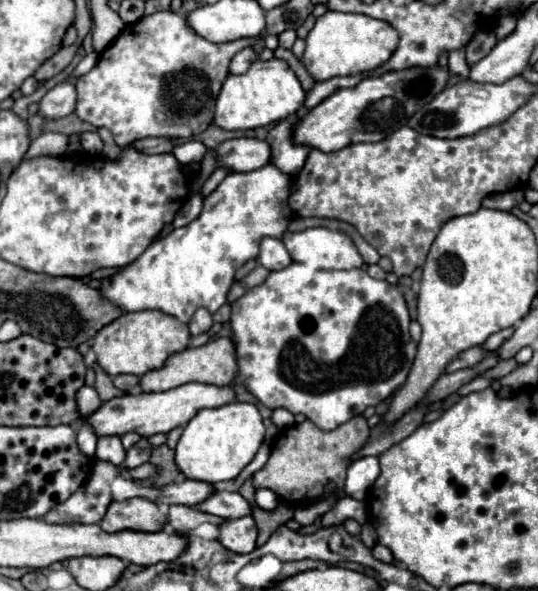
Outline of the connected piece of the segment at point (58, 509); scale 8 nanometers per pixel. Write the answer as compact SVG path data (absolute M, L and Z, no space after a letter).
M96 461L86 483L76 493L72 493L66 501L52 507L42 519L52 525L98 523L112 501L110 485L116 477L118 477L116 465L108 461Z

